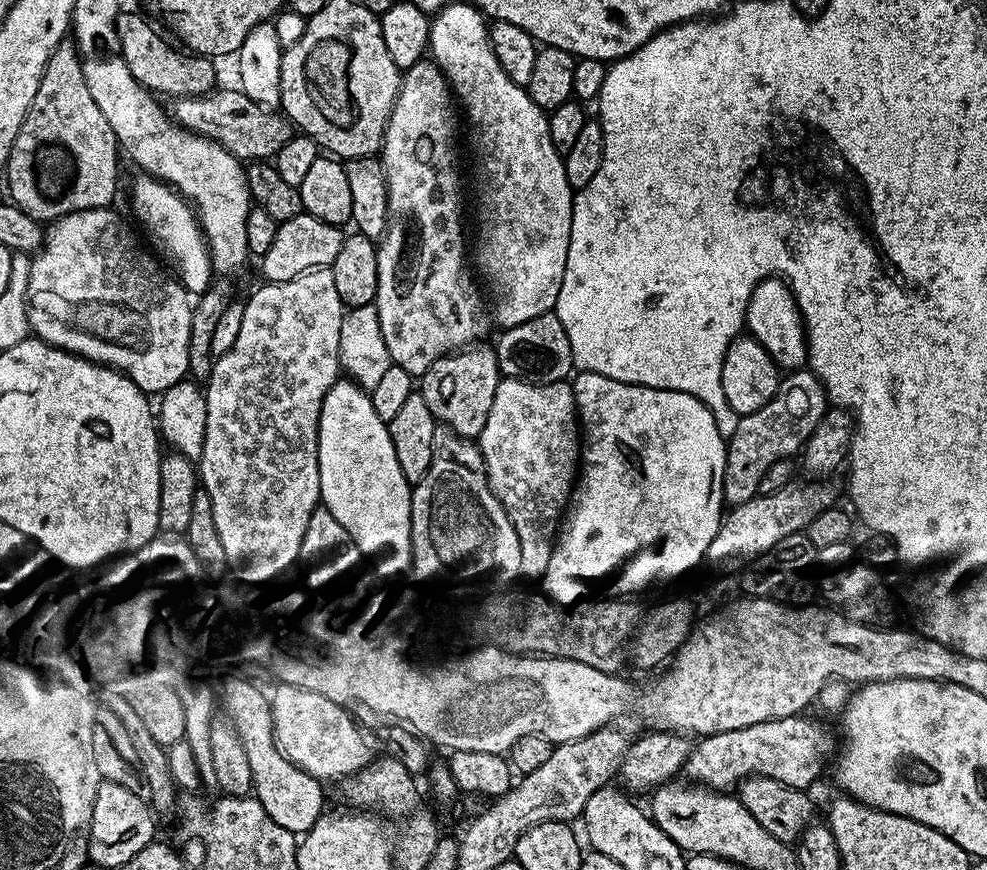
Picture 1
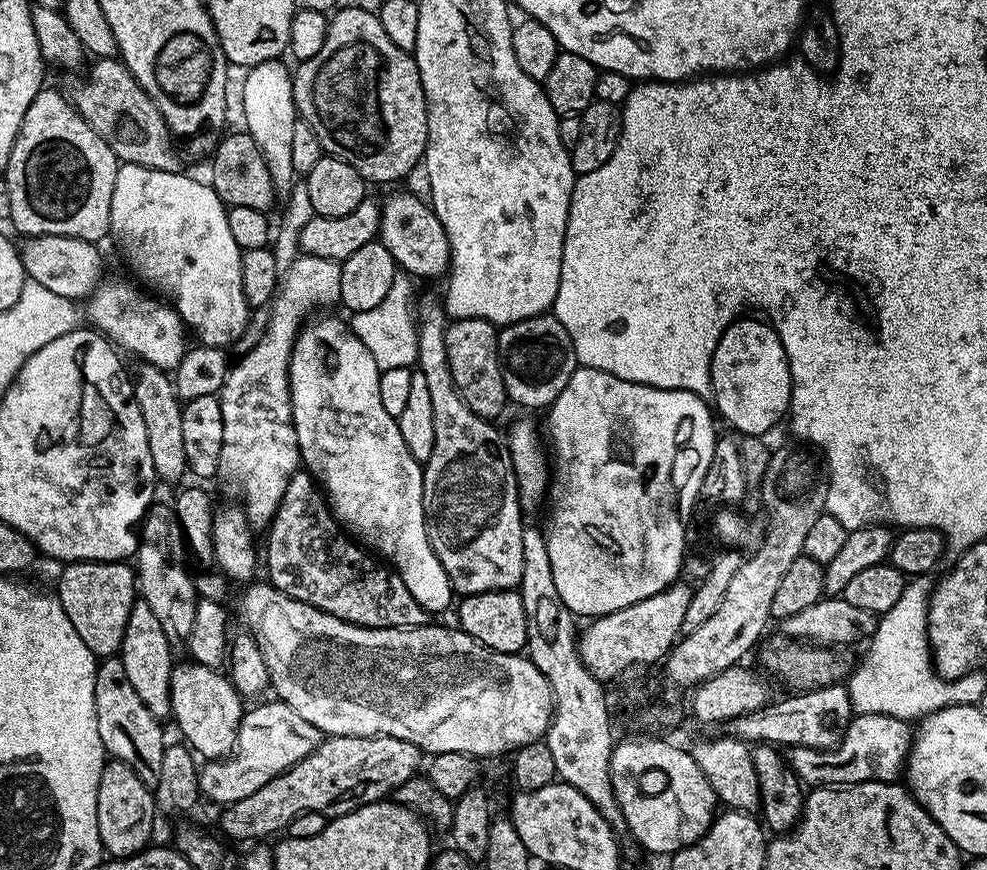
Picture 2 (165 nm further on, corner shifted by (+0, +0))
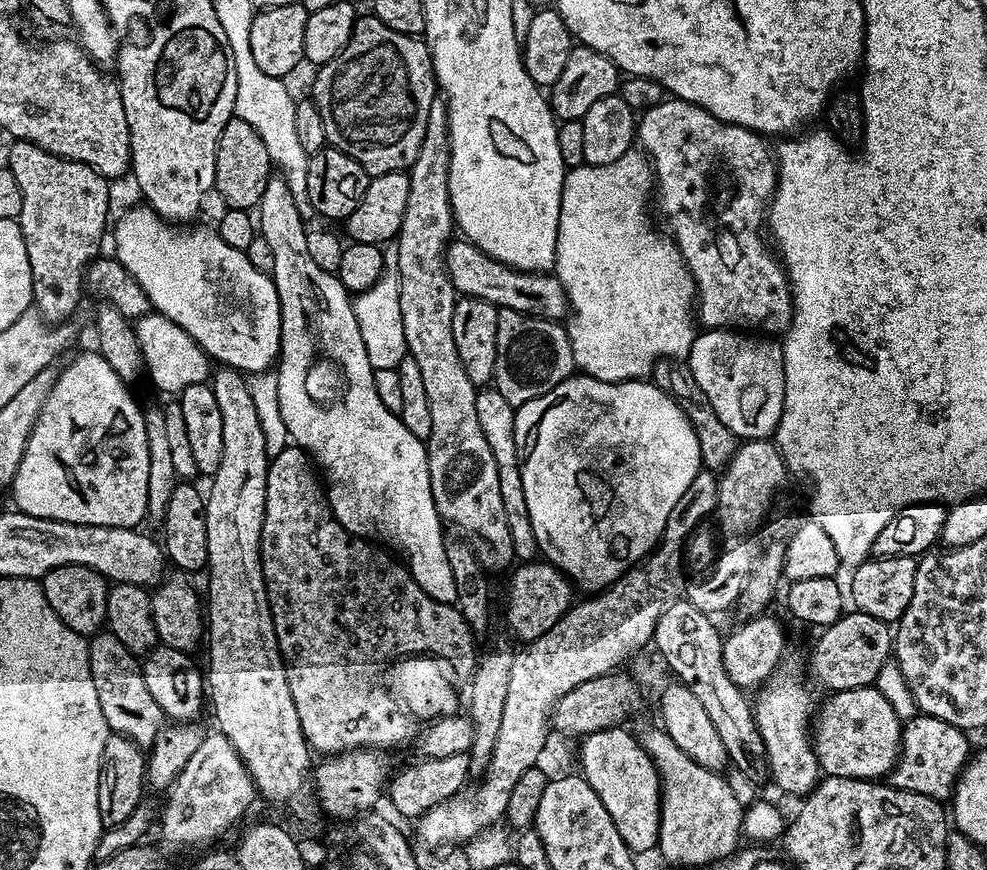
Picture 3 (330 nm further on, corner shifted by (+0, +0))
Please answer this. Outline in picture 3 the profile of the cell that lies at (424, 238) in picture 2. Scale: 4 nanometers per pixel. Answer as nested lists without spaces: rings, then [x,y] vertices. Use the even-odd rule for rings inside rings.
[[[461,239],[459,243],[452,242],[447,245],[442,256],[442,267],[448,273],[450,282],[456,287],[461,297],[473,296],[495,304],[500,310],[522,312],[546,320],[559,321],[569,311],[568,296],[564,293],[562,282],[555,274],[518,272],[505,268],[497,264],[495,260],[489,260],[468,240]]]

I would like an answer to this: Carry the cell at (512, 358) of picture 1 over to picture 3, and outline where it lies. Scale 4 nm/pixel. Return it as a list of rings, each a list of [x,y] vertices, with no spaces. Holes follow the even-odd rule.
[[[507,310],[501,311],[499,317],[494,388],[506,402],[513,406],[530,402],[573,375],[572,342],[557,321]]]

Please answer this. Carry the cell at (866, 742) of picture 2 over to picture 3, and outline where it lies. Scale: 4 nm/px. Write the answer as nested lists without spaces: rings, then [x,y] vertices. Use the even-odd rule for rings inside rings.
[[[917,714],[903,725],[898,739],[898,759],[890,773],[890,783],[894,788],[926,794],[943,801],[954,787],[954,774],[959,773],[966,763],[962,756],[968,740],[959,727],[951,723],[948,725],[938,717],[936,714]]]

